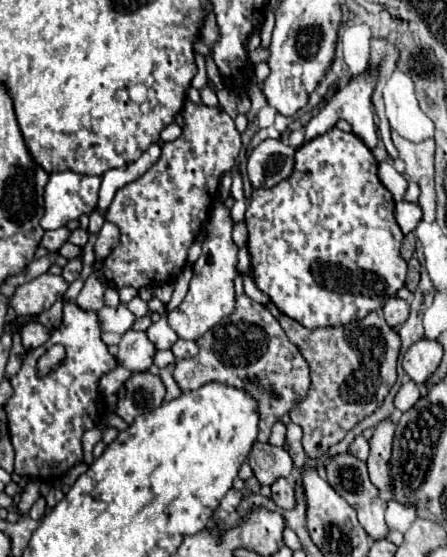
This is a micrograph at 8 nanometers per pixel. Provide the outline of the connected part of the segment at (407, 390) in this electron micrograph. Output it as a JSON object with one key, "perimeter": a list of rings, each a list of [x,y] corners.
{"perimeter":[[[407,380],[407,382],[403,382],[403,386],[399,388],[399,392],[395,396],[395,408],[405,412],[405,410],[409,410],[419,400],[419,396],[421,394],[419,394],[417,384],[413,380]]]}

